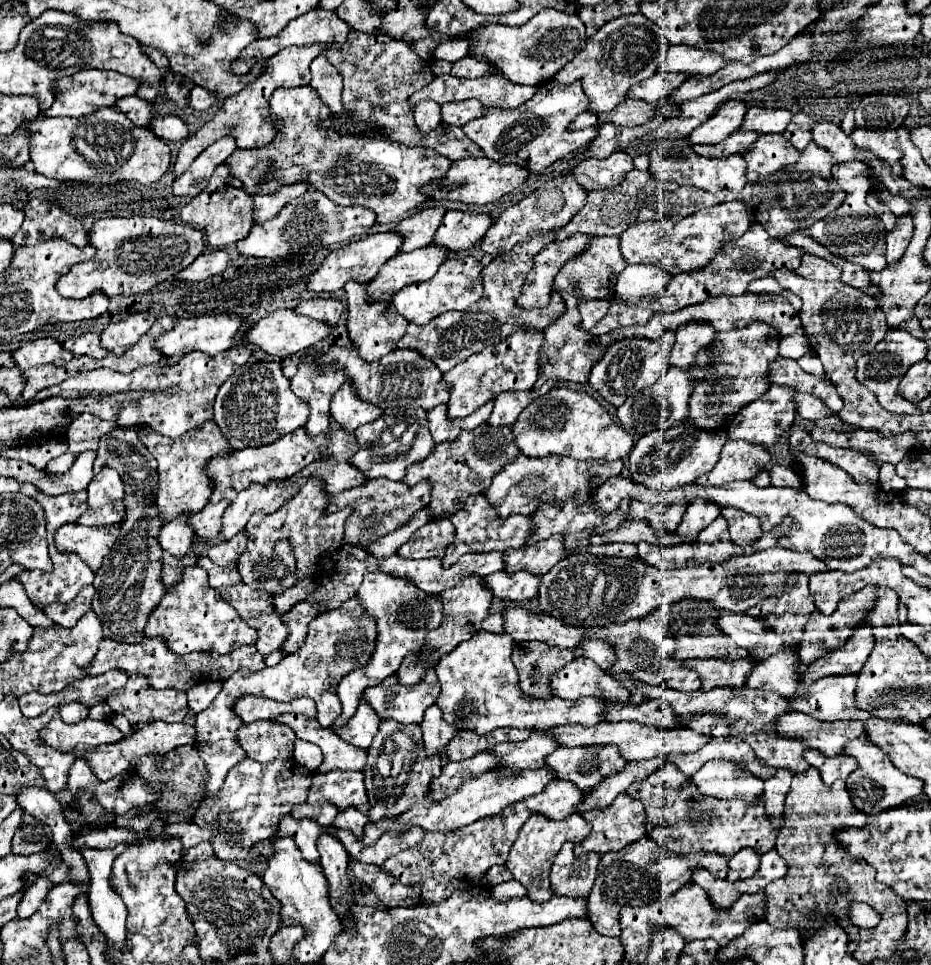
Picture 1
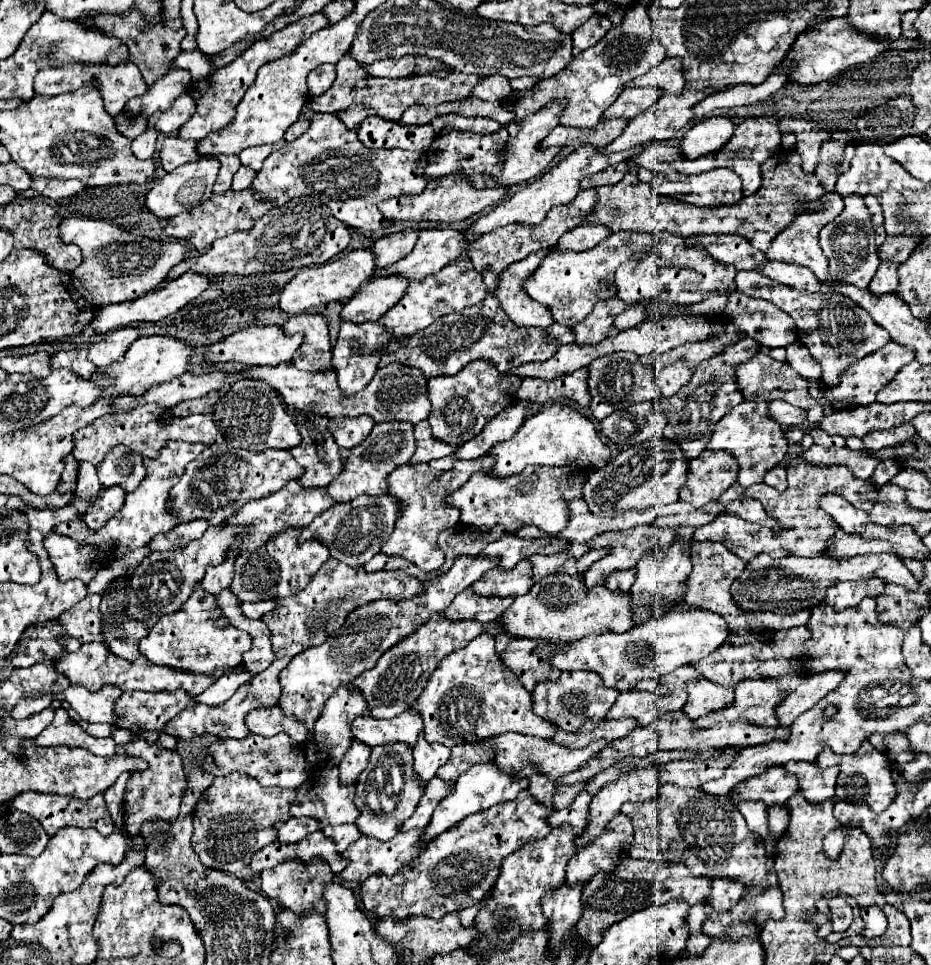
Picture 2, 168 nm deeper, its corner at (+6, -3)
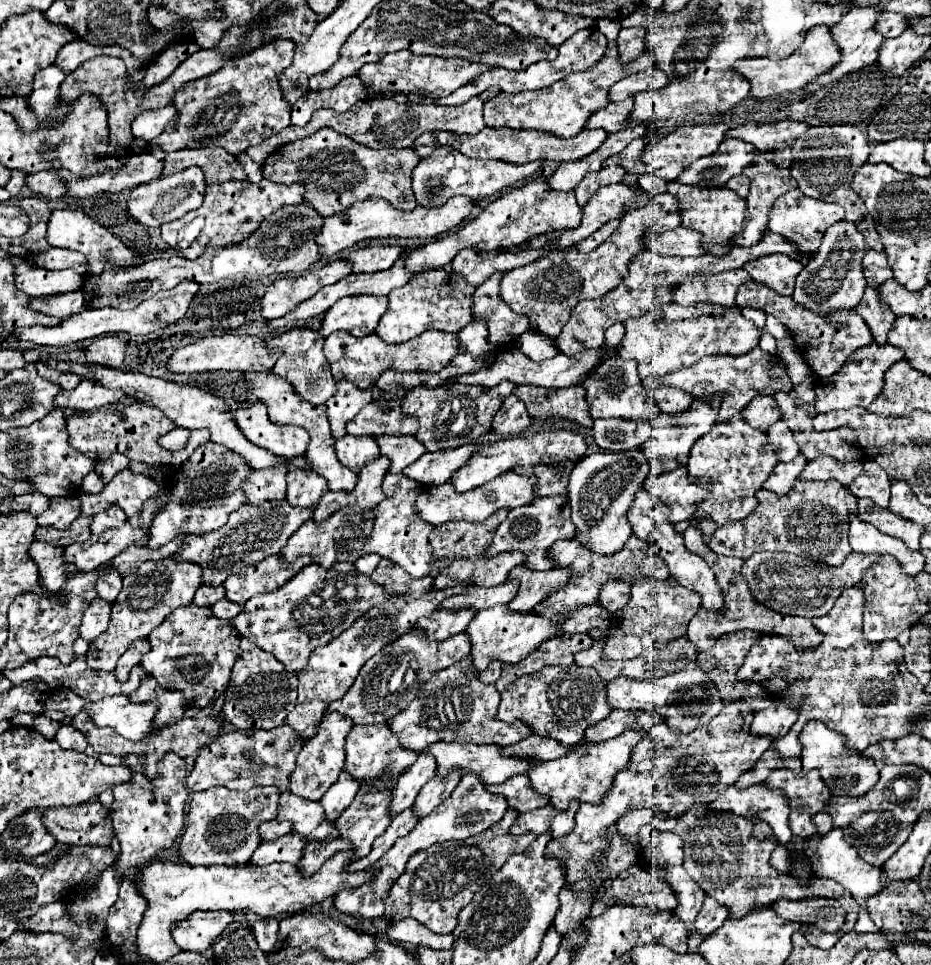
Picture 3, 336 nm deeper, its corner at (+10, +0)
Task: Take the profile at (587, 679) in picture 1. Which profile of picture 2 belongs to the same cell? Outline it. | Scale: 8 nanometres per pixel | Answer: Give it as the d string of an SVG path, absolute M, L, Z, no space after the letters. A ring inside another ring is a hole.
M563 671L557 681L541 681L531 693L533 711L549 721L555 721L563 731L579 729L585 719L603 721L607 717L609 707L615 703L617 695L617 689L605 687L601 677L591 671Z

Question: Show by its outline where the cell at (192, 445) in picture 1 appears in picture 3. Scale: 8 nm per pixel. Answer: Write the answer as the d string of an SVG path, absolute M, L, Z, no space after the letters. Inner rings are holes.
M159 498L147 500L147 504L141 512L141 518L139 518L143 528L133 530L129 526L129 522L125 522L121 528L111 528L99 536L91 536L85 544L67 546L63 552L65 562L75 564L77 570L81 570L81 572L93 572L101 564L115 558L125 548L135 546L135 544L145 544L151 520L157 512L157 506L159 506Z

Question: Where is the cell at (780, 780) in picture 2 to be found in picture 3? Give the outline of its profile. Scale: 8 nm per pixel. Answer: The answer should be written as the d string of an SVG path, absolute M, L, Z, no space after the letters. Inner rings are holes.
M765 784L749 786L747 790L737 790L735 786L729 786L723 794L717 796L713 804L709 804L711 812L733 812L737 816L749 818L757 816L757 820L765 820L781 844L787 844L793 836L787 816L789 816L789 804L783 792L779 790L767 790Z

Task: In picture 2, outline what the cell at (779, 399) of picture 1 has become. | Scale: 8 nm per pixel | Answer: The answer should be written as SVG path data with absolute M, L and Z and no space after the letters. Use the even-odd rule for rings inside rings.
M743 401L737 407L733 407L717 425L711 435L711 441L707 449L723 449L735 455L739 463L739 477L737 481L743 487L749 487L753 483L761 483L763 475L781 463L787 455L787 437L781 425L769 415L769 401L757 401L749 403Z

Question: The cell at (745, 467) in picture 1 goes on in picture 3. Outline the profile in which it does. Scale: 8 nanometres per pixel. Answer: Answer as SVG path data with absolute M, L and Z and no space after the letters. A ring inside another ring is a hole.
M677 468L675 472L661 474L659 478L647 478L645 490L671 510L669 522L673 524L693 518L697 502L709 496L707 488L701 488L689 480L687 468Z

